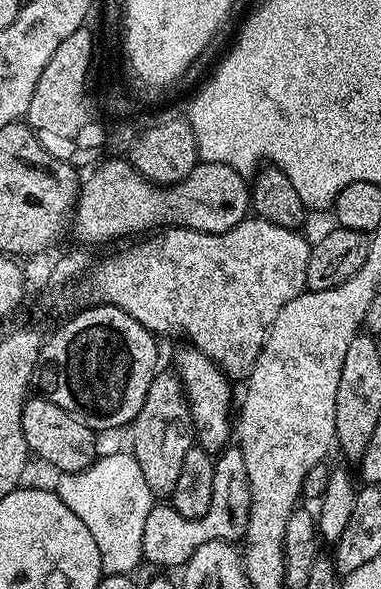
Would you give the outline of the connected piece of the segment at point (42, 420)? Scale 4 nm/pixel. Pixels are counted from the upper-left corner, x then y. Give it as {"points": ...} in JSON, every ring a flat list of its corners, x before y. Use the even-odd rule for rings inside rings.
{"points":[[44,396,26,397,23,408,21,431,27,440,30,451,37,454,49,466,54,466,54,471,70,474,85,470,98,457,97,442,94,431,84,426,73,414,68,414,59,404,50,402]]}

